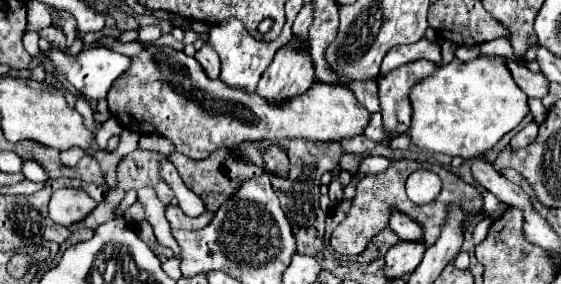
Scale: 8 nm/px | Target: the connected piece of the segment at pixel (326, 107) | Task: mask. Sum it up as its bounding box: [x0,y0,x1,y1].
[107,45,371,161]

